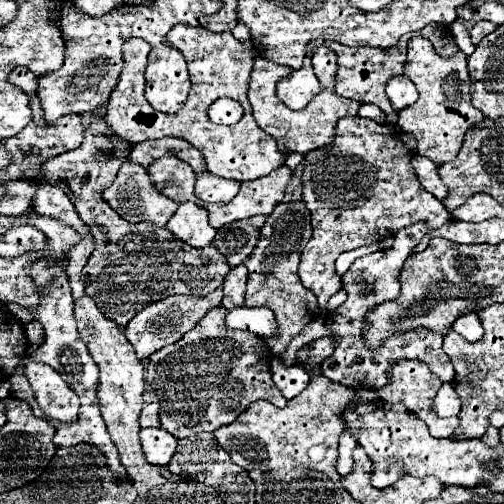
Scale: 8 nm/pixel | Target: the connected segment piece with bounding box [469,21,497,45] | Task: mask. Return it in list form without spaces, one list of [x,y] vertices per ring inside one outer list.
[[[479,21],[479,23],[475,23],[475,27],[469,31],[473,45],[479,45],[479,41],[481,41],[487,33],[493,33],[495,29],[497,29],[497,25],[495,25],[495,23],[489,23],[489,21]]]

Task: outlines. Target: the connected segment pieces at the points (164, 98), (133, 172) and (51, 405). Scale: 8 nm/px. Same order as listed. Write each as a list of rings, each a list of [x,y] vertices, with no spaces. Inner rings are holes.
[[[167,43],[163,47],[167,49],[161,53],[151,51],[149,55],[149,65],[145,71],[145,97],[157,111],[177,113],[187,101],[191,87],[189,71],[183,55],[177,49],[169,47]]]
[[[125,161],[119,169],[119,175],[117,179],[111,183],[109,189],[105,189],[103,193],[105,201],[123,217],[127,219],[129,223],[141,223],[141,221],[149,221],[149,223],[155,223],[159,227],[165,227],[165,223],[171,219],[171,215],[175,213],[177,209],[177,203],[163,197],[155,185],[151,183],[149,179],[149,173],[137,165],[137,163],[131,163],[131,161]]]
[[[29,363],[25,365],[23,371],[45,415],[49,419],[73,423],[79,411],[79,397],[75,395],[75,391],[69,389],[69,385],[61,379],[61,375],[43,363]]]

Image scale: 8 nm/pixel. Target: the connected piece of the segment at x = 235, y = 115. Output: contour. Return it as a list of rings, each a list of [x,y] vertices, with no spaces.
[[[217,99],[207,115],[211,113],[211,121],[217,125],[235,125],[243,117],[243,107],[235,99]]]

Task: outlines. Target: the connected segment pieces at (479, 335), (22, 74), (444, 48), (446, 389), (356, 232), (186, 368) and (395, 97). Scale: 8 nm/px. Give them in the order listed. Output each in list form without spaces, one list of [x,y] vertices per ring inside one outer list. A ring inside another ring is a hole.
[[[465,313],[463,317],[457,317],[455,323],[451,325],[451,329],[457,331],[457,333],[461,333],[461,337],[465,341],[471,341],[471,343],[483,339],[483,327],[479,323],[477,313]]]
[[[19,67],[19,69],[15,69],[15,71],[11,73],[9,79],[11,79],[11,83],[19,85],[29,97],[37,97],[37,77],[35,77],[31,71]]]
[[[431,23],[425,29],[421,29],[419,35],[425,35],[433,43],[433,47],[437,49],[437,53],[441,57],[451,57],[451,55],[455,55],[459,51],[459,47],[457,47],[457,43],[455,43],[455,39],[451,35],[451,29],[447,25]]]
[[[443,383],[435,401],[433,401],[433,411],[439,417],[449,417],[449,415],[457,415],[461,409],[461,399],[455,393],[453,383]]]
[[[359,115],[339,119],[337,125],[335,125],[335,137],[333,137],[331,145],[313,149],[311,153],[305,155],[305,167],[303,167],[303,201],[305,201],[307,209],[311,211],[313,237],[309,239],[309,243],[305,245],[305,249],[303,249],[303,253],[301,253],[299,277],[301,277],[301,283],[303,283],[309,291],[315,293],[315,297],[317,297],[317,301],[319,301],[319,307],[321,307],[321,317],[327,315],[327,301],[329,301],[329,297],[343,289],[341,277],[335,273],[335,259],[337,259],[343,251],[351,251],[351,249],[357,249],[357,247],[363,247],[363,245],[371,245],[371,243],[381,243],[383,237],[393,237],[393,235],[395,235],[399,229],[403,229],[405,225],[413,225],[413,223],[425,221],[429,229],[439,229],[443,223],[447,223],[447,221],[451,219],[451,215],[449,215],[449,211],[445,209],[445,205],[441,205],[431,193],[427,193],[427,191],[419,185],[419,179],[415,177],[415,169],[411,169],[411,157],[415,157],[415,137],[411,137],[409,133],[403,133],[403,129],[399,129],[399,125],[395,125],[395,123],[375,123],[375,121],[367,121],[367,119],[359,117]]]
[[[223,307],[211,309],[183,339],[149,357],[147,381],[155,389],[159,387],[157,391],[163,391],[161,428],[177,439],[231,425],[259,399],[271,401],[277,407],[287,405],[287,399],[271,379],[273,353],[267,349],[263,337],[227,327],[225,315]]]
[[[393,77],[387,83],[387,97],[391,101],[391,107],[395,113],[399,113],[401,109],[413,105],[417,101],[417,89],[415,85],[407,79],[407,77]]]

